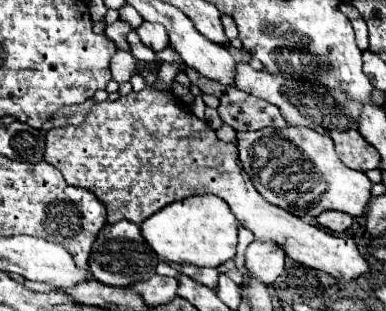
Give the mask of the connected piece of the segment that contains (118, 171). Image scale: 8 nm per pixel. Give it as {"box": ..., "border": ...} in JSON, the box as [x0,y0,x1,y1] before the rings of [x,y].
{"box":[45,62,369,282],"border":[[[161,62],[159,74],[157,74],[157,84],[145,86],[141,92],[131,92],[127,96],[121,96],[117,100],[105,100],[97,102],[93,110],[89,112],[89,118],[79,124],[79,126],[59,126],[51,128],[47,132],[47,148],[45,148],[45,162],[53,164],[63,178],[71,186],[81,186],[91,190],[99,202],[105,204],[107,208],[107,222],[119,222],[119,220],[131,220],[135,224],[141,224],[147,220],[151,214],[161,210],[163,206],[191,198],[191,196],[201,196],[201,194],[215,194],[223,198],[239,224],[255,234],[257,240],[271,240],[279,244],[289,258],[293,258],[299,264],[311,266],[315,270],[323,270],[331,274],[333,278],[347,282],[353,280],[365,272],[369,272],[369,266],[365,258],[359,254],[355,242],[351,238],[341,238],[327,234],[319,226],[311,226],[291,214],[285,208],[269,204],[251,184],[247,172],[243,170],[239,156],[237,156],[237,144],[235,142],[221,142],[215,136],[215,130],[199,120],[195,114],[185,110],[175,102],[173,96],[169,96],[169,86],[173,84],[173,78],[177,74],[177,64]]]}

